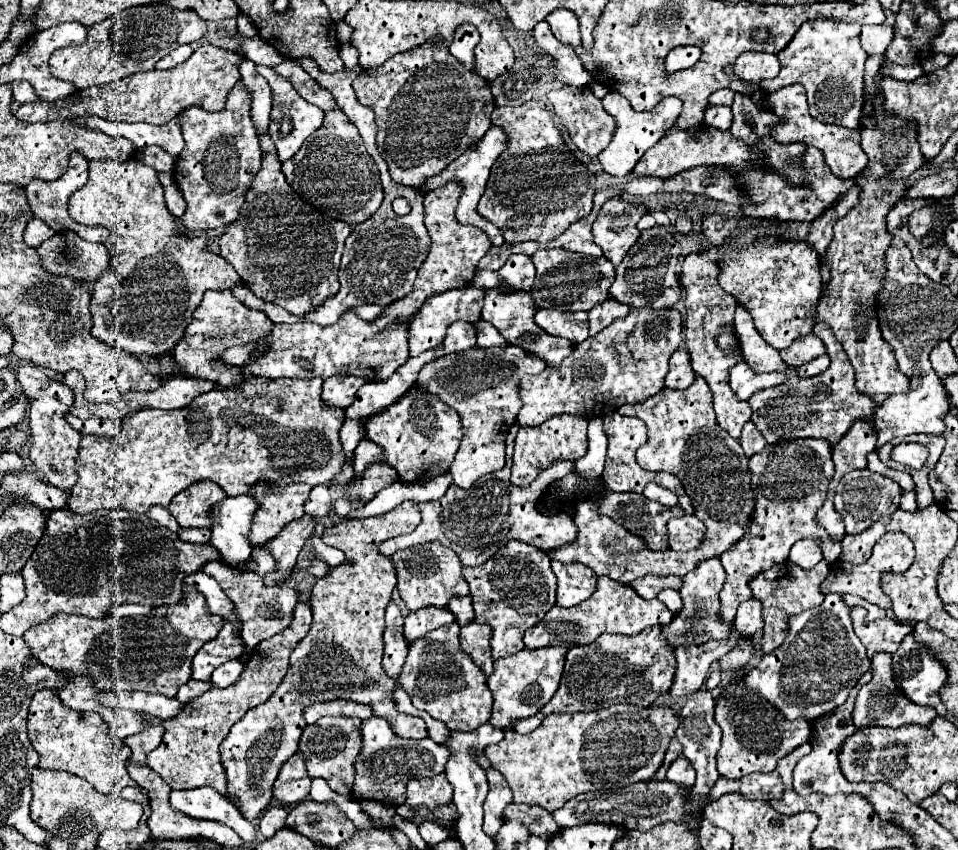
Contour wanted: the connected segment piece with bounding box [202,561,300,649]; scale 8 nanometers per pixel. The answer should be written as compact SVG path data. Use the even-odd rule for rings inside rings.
M220 561L206 563L202 567L202 571L206 575L214 577L220 583L222 591L226 593L226 597L234 603L234 613L238 615L238 621L242 625L240 633L242 633L242 639L244 639L246 647L256 649L260 641L270 639L272 635L276 635L278 631L286 629L292 623L294 607L298 605L298 597L300 597L296 589L290 589L290 587L284 587L284 585L268 587L262 577L258 577L254 573L234 569L234 567L228 567L226 563L220 563Z

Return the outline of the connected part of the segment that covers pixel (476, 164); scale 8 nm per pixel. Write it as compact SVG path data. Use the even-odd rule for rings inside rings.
M492 125L490 131L486 131L486 135L484 135L474 147L470 147L464 155L460 155L458 159L454 159L440 175L426 179L426 189L428 189L428 191L434 191L434 189L438 189L438 187L444 187L444 185L450 183L450 181L458 183L458 185L462 187L462 195L460 195L460 201L458 201L458 207L456 207L456 219L458 219L458 223L462 223L462 225L474 225L474 227L482 229L482 231L488 235L488 239L492 239L492 245L504 243L502 231L500 231L498 227L494 227L490 221L480 219L480 215L476 213L476 205L478 205L478 201L480 201L480 197L482 197L482 193L484 193L484 189L486 189L486 181L488 181L488 177L490 177L492 165L496 163L496 159L500 157L500 153L506 149L506 141L508 141L506 133L504 133L500 127L494 127L494 125Z

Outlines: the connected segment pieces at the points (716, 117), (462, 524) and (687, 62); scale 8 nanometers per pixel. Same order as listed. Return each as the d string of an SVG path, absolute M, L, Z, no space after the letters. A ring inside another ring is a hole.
M708 105L704 111L704 121L710 127L718 127L720 131L728 131L732 123L732 109L730 107L716 107Z
M514 423L508 431L504 469L484 475L470 489L460 489L458 485L452 483L440 499L420 503L418 507L422 513L422 523L418 525L418 529L410 535L404 535L402 539L384 541L380 547L382 555L390 557L398 549L406 549L410 545L418 545L418 543L426 543L426 541L440 541L442 545L450 547L460 557L464 567L476 567L476 565L486 563L498 549L502 549L502 545L506 545L512 539L534 545L534 547L542 549L544 553L552 551L556 547L564 547L566 543L572 543L574 537L578 535L578 529L574 527L572 517L544 517L542 513L536 511L536 499L546 491L546 487L552 481L566 477L572 471L574 463L558 461L558 463L550 465L548 469L544 469L538 475L538 479L530 487L520 489L520 487L510 485L510 467L512 467L514 439L516 439L518 429L520 427Z
M676 47L674 51L670 51L670 55L666 57L666 69L672 73L676 69L686 69L692 67L694 63L698 63L700 59L700 49L698 47Z

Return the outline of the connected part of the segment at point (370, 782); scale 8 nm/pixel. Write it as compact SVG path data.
M370 717L362 723L362 753L356 761L356 783L354 795L374 795L374 799L390 805L400 805L406 801L406 783L412 777L434 777L444 773L446 759L450 749L438 743L432 743L430 737L414 741L396 737L390 731L390 725L382 717Z

